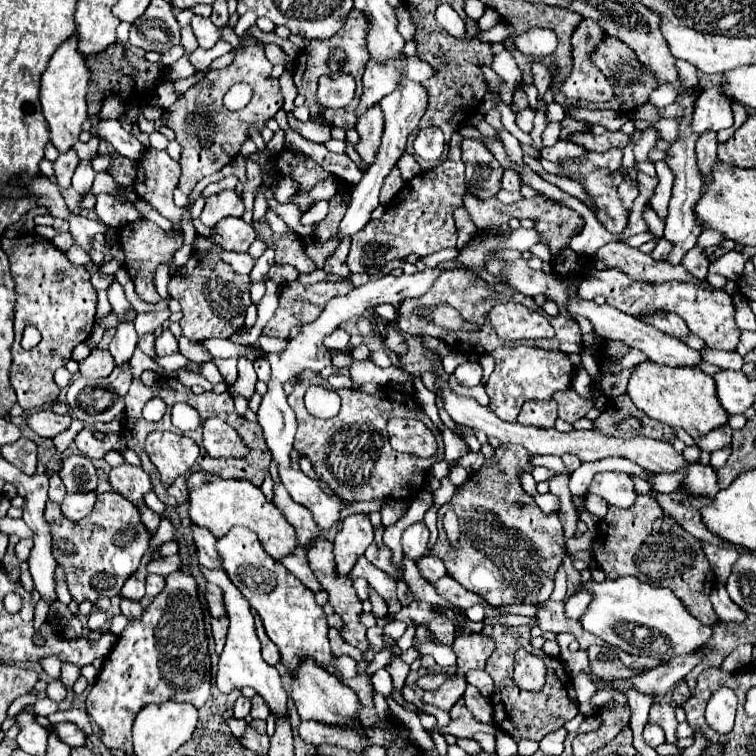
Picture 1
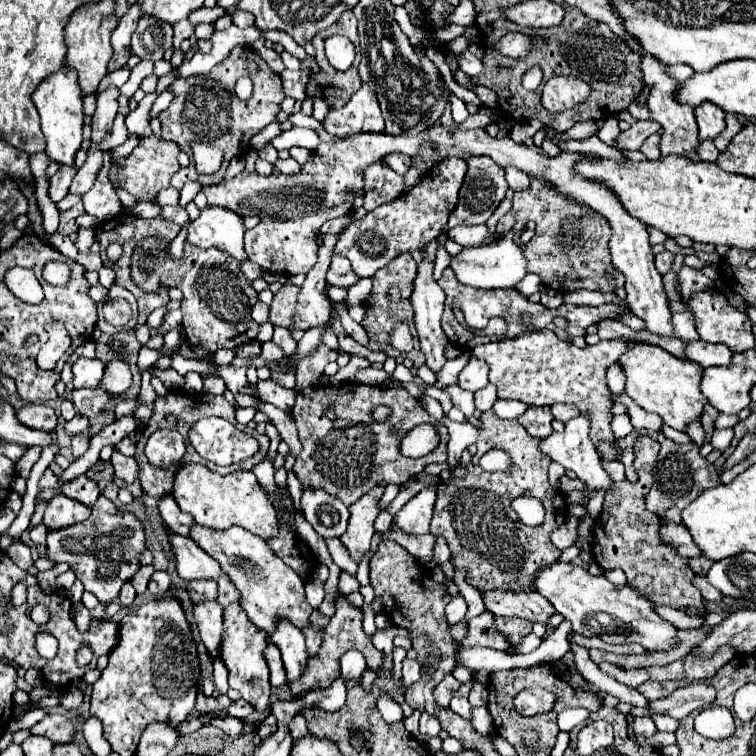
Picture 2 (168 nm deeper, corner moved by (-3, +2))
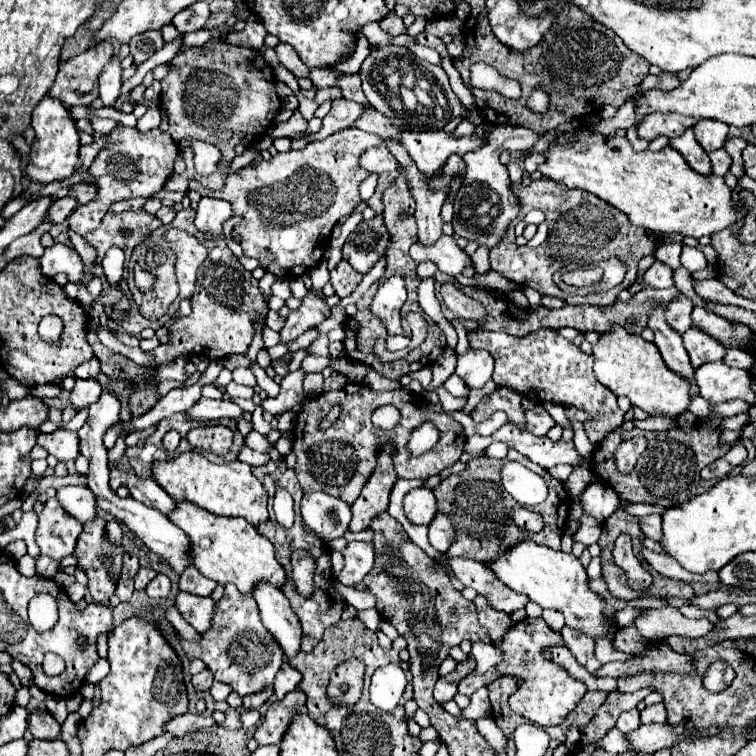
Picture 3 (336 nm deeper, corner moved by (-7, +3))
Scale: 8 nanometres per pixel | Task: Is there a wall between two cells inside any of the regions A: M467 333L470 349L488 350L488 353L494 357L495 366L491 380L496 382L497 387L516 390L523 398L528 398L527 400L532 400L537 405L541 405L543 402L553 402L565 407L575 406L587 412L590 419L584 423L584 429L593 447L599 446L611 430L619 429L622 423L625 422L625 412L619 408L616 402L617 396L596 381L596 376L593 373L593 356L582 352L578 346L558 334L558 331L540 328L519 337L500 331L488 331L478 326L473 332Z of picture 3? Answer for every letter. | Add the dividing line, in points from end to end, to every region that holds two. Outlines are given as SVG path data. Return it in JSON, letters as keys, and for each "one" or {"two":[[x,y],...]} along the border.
{"A":"one"}

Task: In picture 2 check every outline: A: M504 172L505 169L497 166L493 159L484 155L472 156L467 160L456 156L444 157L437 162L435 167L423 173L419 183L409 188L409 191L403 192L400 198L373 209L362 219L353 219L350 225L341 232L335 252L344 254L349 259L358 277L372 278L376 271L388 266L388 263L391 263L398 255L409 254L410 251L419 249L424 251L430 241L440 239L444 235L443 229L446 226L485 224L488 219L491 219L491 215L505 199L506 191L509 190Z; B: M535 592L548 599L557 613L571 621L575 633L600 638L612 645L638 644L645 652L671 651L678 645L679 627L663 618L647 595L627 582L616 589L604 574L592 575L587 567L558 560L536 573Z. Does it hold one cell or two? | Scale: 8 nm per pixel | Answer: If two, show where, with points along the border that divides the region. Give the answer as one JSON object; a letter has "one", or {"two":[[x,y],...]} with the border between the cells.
{"A":{"two":[[467,160],[463,183],[458,192],[458,202],[447,220],[447,225]]},"B":"one"}

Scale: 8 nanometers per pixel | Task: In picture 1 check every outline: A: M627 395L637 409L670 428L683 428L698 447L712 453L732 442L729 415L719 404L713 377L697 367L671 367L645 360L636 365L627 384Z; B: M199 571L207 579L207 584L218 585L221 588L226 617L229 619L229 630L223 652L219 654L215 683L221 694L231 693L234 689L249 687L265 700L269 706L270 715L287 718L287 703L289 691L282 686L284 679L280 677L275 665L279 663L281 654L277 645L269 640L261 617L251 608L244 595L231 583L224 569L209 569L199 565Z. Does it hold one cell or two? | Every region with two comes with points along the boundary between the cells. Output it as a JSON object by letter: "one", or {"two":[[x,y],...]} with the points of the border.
{"A":{"two":[[727,424],[716,426],[703,436],[693,439]]},"B":{"two":[[254,612],[253,623],[260,645],[260,654],[266,662],[274,667]]}}

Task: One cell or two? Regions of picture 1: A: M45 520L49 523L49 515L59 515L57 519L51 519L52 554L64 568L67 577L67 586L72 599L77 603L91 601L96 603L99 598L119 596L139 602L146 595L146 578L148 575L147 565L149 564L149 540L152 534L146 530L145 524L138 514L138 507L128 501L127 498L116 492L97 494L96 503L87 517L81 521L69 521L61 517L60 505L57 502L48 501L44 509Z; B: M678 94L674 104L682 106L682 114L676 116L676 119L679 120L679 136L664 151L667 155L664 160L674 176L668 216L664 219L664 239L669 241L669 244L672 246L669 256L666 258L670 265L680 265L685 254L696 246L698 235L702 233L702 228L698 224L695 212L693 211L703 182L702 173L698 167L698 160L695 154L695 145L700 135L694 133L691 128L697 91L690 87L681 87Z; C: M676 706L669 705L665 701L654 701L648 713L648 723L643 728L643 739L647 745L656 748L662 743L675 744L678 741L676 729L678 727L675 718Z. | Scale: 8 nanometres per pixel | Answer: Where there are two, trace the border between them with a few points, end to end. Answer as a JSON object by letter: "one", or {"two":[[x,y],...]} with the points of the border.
{"A":{"two":[[147,549],[141,557],[139,566],[122,584],[118,592],[119,595]]},"B":"one","C":{"two":[[648,722],[655,722],[662,728],[666,741]]}}

